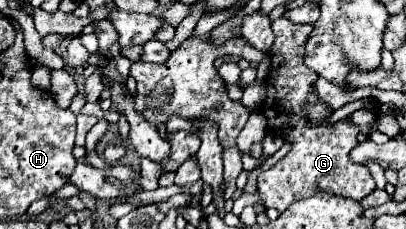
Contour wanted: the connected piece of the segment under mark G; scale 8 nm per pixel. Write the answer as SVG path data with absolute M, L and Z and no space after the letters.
M282 17L272 23L272 31L276 35L276 41L270 49L272 71L266 87L266 103L260 109L268 119L270 131L286 125L292 127L292 131L284 135L286 141L292 141L292 149L272 169L264 171L258 177L258 193L262 197L262 205L266 209L274 207L282 213L292 203L312 197L314 191L328 193L328 189L332 189L334 195L360 201L376 187L368 168L362 164L350 163L348 159L350 149L358 143L356 135L360 133L360 129L346 121L338 121L330 127L318 125L320 119L330 117L332 109L312 93L312 85L316 83L318 75L302 63L302 47L306 43L306 35L310 35L312 31L312 25L296 25Z

